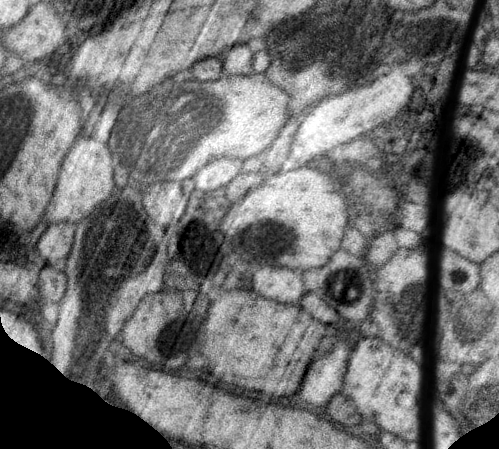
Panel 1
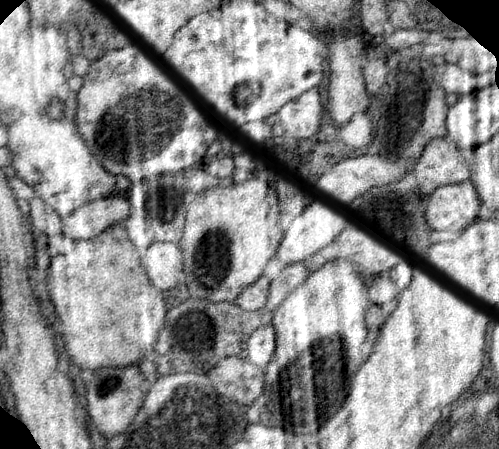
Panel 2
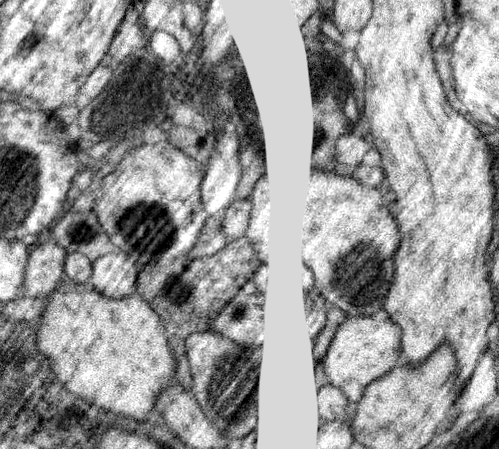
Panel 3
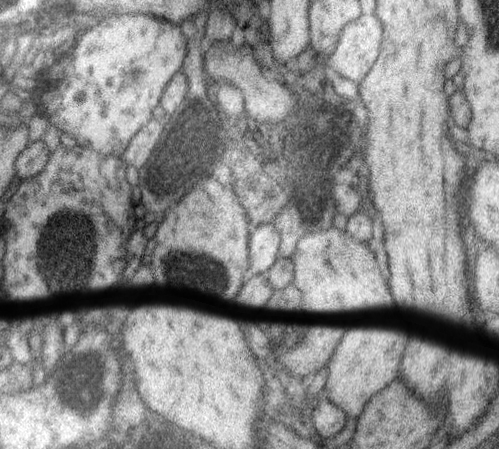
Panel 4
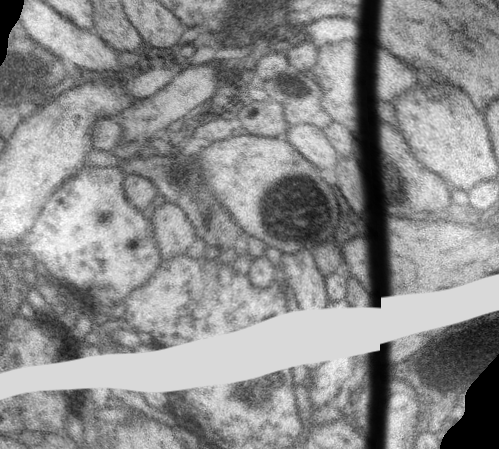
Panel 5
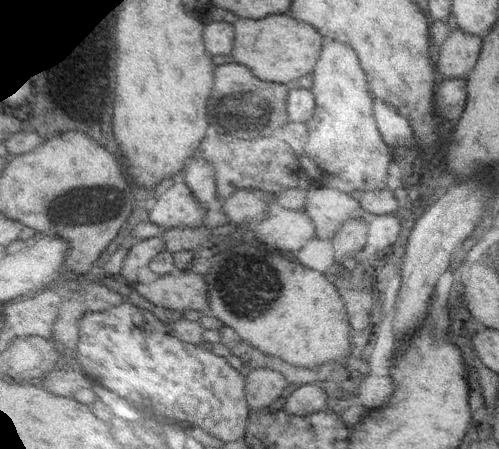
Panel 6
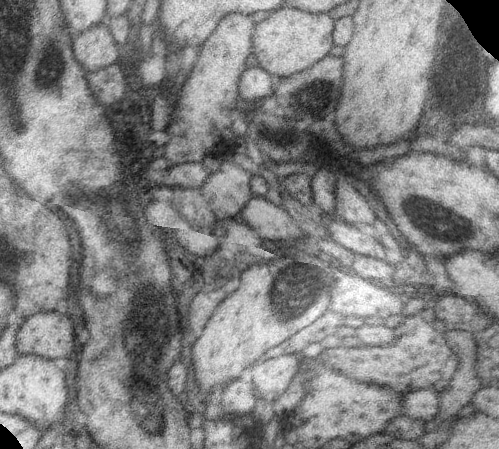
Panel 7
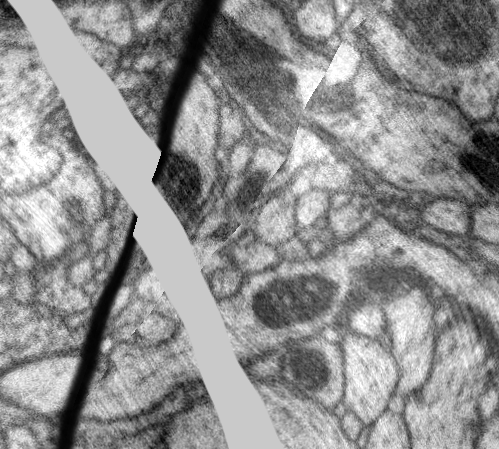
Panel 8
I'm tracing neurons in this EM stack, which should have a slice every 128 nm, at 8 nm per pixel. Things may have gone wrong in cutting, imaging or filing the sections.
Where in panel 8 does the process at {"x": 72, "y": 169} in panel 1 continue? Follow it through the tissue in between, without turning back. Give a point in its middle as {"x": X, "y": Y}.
{"x": 372, "y": 375}

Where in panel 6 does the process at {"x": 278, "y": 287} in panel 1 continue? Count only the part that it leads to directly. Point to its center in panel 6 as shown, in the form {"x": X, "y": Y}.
{"x": 177, "y": 206}

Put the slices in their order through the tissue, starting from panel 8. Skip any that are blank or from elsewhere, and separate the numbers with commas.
8, 7, 6, 5, 4, 3, 2, 1

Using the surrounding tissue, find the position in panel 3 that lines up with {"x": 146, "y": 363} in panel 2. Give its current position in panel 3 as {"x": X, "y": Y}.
{"x": 169, "y": 353}

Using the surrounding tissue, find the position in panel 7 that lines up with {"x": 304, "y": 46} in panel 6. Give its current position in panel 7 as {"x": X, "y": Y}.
{"x": 261, "y": 38}

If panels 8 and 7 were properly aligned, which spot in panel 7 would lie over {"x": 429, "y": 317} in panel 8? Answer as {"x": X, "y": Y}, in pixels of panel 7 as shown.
{"x": 211, "y": 34}

